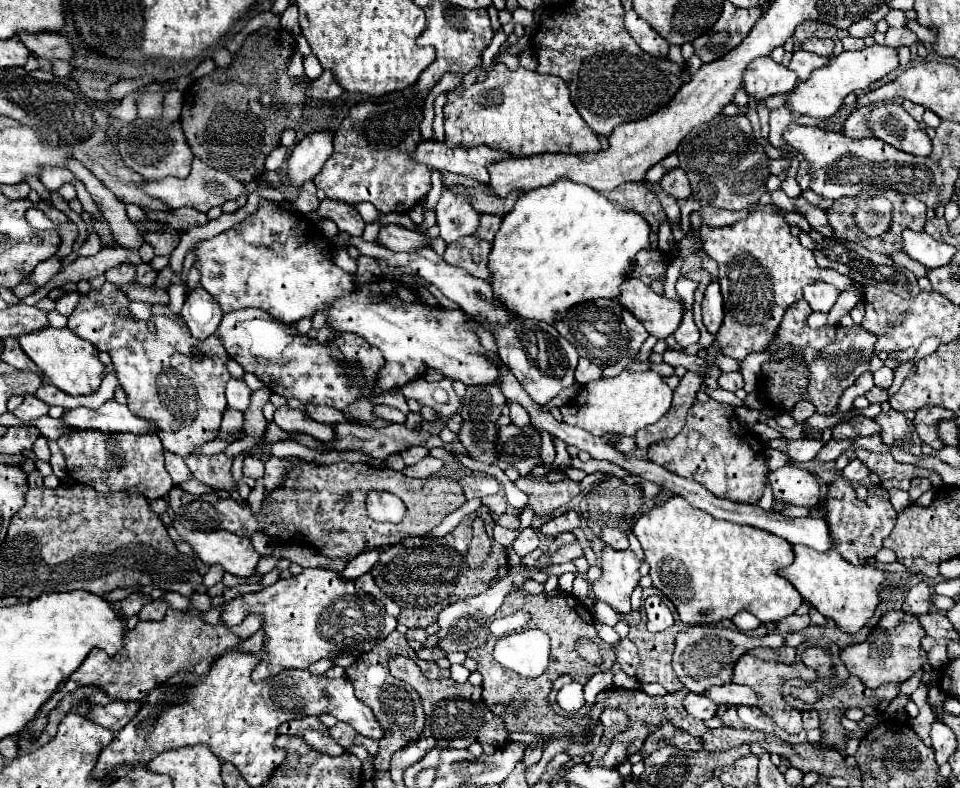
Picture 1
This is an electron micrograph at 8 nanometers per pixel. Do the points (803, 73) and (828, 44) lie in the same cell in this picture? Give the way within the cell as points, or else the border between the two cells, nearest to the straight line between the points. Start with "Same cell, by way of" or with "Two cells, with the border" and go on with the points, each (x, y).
Two cells, with the border (800, 46), (801, 50), (809, 51), (810, 53), (819, 56), (827, 56), (827, 58), (831, 58)

